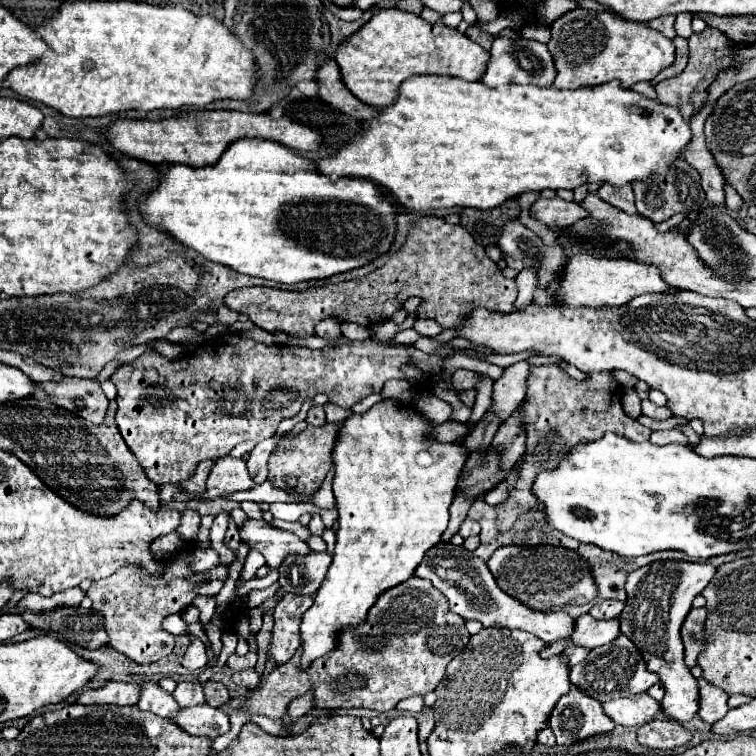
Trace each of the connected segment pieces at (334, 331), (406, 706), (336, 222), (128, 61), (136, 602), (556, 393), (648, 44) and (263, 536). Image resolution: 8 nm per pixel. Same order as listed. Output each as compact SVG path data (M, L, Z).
M325 319L321 321L317 327L315 327L315 335L317 337L323 337L323 339L339 339L341 337L341 327L339 327L339 321L335 319Z
M409 697L403 699L401 703L395 705L397 711L407 711L407 713L419 713L423 709L423 697Z
M265 139L235 141L221 155L217 165L199 169L189 165L163 165L159 187L141 199L139 209L147 223L161 227L173 239L195 249L209 261L227 265L243 275L287 285L327 279L363 267L387 253L397 233L397 205L379 185L353 177L331 181L317 171L315 161Z
M65 1L59 9L59 13L51 19L51 23L43 25L37 29L41 33L41 37L45 39L45 43L51 47L51 51L47 55L43 55L37 63L25 65L25 67L17 67L13 69L7 79L5 79L5 87L21 93L23 97L43 103L47 107L53 107L57 111L61 111L67 117L101 117L101 115L113 115L113 113L121 113L121 111L129 111L129 109L137 109L137 111L153 111L153 109L179 109L183 105L193 105L193 107L203 107L209 105L213 101L219 99L249 99L255 91L255 85L259 81L259 73L257 73L257 65L255 65L255 57L253 53L217 19L209 17L209 15L195 15L183 7L157 7L157 5L149 5L149 3L133 3L133 1Z
M173 555L173 557L169 557L169 567L167 567L167 571L165 571L163 575L159 575L161 581L167 583L165 587L147 587L147 585L141 585L143 579L149 577L149 575L147 575L147 571L143 571L139 565L127 565L125 569L119 569L119 571L117 571L115 575L111 575L109 579L93 581L91 587L89 587L89 591L87 591L87 597L93 601L93 609L97 609L97 611L103 615L103 625L105 625L105 631L107 631L107 635L109 635L109 645L111 645L113 649L121 651L123 655L127 655L131 661L141 663L141 665L145 665L145 663L155 663L155 661L159 661L161 657L167 657L167 655L173 651L173 647L175 647L175 635L163 631L163 629L161 629L161 621L163 621L167 615L171 615L171 613L181 613L185 607L189 607L191 601L197 597L197 595L193 593L193 589L203 583L203 581L199 581L199 583L187 581L185 577L187 577L189 573L193 573L193 571L189 569L187 557L183 557L183 555Z
M531 365L527 377L527 397L523 407L529 409L529 419L523 419L523 429L527 437L527 447L523 459L517 463L517 483L513 485L509 497L499 503L497 509L497 531L505 533L513 527L519 515L537 507L537 497L533 497L531 485L533 477L545 469L555 469L561 457L569 453L567 449L579 445L581 441L595 441L607 431L627 437L631 441L647 441L651 429L643 427L637 419L631 419L621 407L619 383L611 373L591 373L585 381L569 377L559 365Z
M579 7L559 17L551 25L551 33L553 37L547 47L557 67L553 85L557 89L595 87L613 79L621 81L623 87L633 87L639 81L651 81L675 61L675 45L671 39L645 23L625 21L611 13L597 13Z
M249 519L243 529L239 529L239 535L249 547L257 549L267 559L267 565L273 569L279 567L287 555L311 553L305 541L289 531L279 531L267 525L263 519Z

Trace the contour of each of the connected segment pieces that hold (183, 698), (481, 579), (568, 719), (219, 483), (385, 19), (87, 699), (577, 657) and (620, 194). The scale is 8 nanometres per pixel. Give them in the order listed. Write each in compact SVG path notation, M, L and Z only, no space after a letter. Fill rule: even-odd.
M177 683L175 691L173 691L173 697L179 703L179 707L205 703L205 695L203 695L201 683Z
M451 543L445 545L445 551L429 551L421 565L415 571L417 577L429 579L447 599L451 605L451 611L461 615L463 619L475 619L481 621L485 627L497 627L497 629L520 629L528 633L532 633L545 642L553 642L558 639L570 639L573 631L573 617L565 611L535 611L529 609L527 605L521 605L521 601L509 597L507 593L503 593L493 575L489 573L487 565L483 559L475 557L471 551L463 549L463 547L455 547ZM449 571L459 571L467 575L467 587L457 587L461 585L459 579L451 579L447 573Z
M571 687L571 691L555 705L549 727L557 737L557 745L575 745L595 735L611 735L615 723L603 713L597 699Z
M221 457L209 473L205 499L223 497L223 495L229 495L235 491L245 491L251 487L255 487L255 483L251 481L251 477L247 473L247 463L243 459Z
M381 9L367 25L339 45L335 61L341 69L343 83L357 99L371 107L385 109L397 101L399 85L413 75L449 75L479 81L489 63L489 51L443 23L429 25L419 15L399 9Z
M111 681L101 689L85 691L77 703L81 705L93 705L93 703L105 703L105 705L137 705L141 695L141 687L137 683L121 683Z
M569 645L567 653L569 653L569 665L577 665L581 659L585 659L589 655L589 649L579 647L579 645Z
M605 183L605 185L599 187L597 195L599 195L605 203L609 203L609 205L613 205L613 207L625 211L625 213L637 213L637 209L635 209L635 197L633 197L631 185L613 187L613 185Z

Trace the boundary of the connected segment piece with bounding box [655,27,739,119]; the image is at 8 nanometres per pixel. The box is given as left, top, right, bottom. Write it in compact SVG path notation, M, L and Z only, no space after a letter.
M707 27L701 33L693 33L689 37L689 63L687 63L685 71L673 79L665 79L659 85L655 85L657 99L665 105L679 107L681 115L685 119L691 119L699 109L705 107L707 89L717 79L717 73L721 73L721 69L737 67L737 61L735 61L737 49L739 49L739 45L733 43L723 31L719 31L715 27Z

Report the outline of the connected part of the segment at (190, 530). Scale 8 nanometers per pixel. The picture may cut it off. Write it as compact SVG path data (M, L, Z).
M185 509L185 511L183 511L181 525L177 527L177 531L185 537L185 543L193 543L195 533L197 533L197 529L199 529L199 521L201 521L201 515L199 515L197 511L191 511L191 509Z

